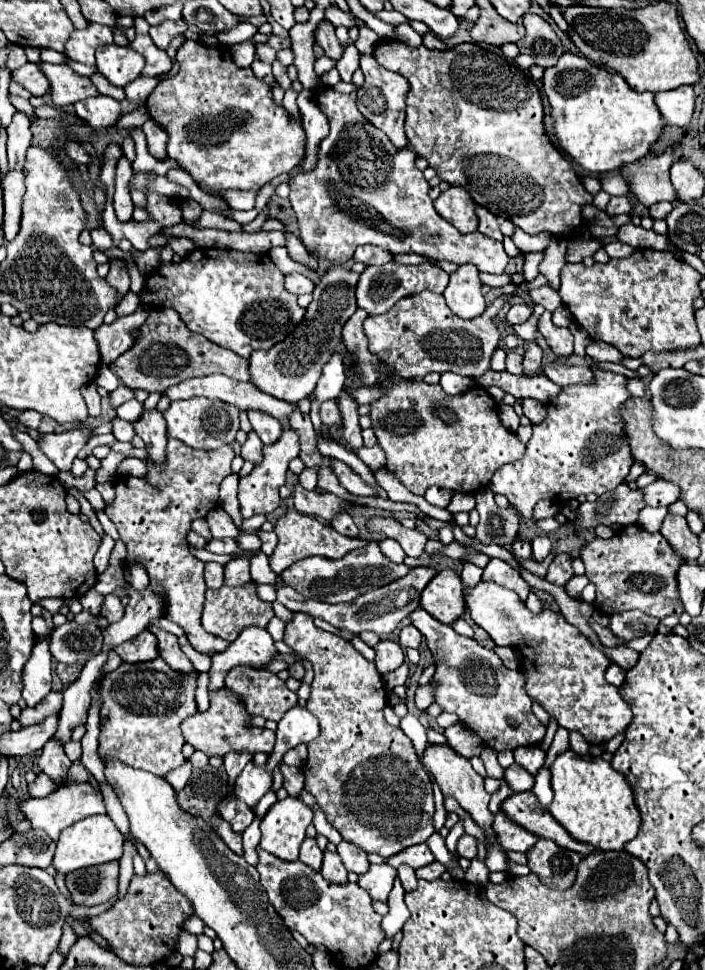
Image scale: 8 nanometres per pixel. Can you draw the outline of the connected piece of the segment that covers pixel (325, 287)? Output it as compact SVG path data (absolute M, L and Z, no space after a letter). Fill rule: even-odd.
M329 267L327 273L319 279L313 291L313 301L307 307L305 321L281 343L273 345L269 351L253 351L249 357L251 383L263 393L269 393L277 399L297 403L309 397L321 377L321 369L327 363L329 355L337 349L341 341L341 329L345 321L357 311L355 303L355 285L359 275L345 267Z

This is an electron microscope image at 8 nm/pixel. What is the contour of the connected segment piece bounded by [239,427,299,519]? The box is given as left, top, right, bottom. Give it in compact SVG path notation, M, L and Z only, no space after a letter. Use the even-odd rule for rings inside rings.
M285 427L281 439L273 445L265 445L263 447L263 463L255 465L255 469L247 475L239 479L239 511L243 515L243 519L249 519L253 515L265 515L271 513L277 505L279 505L279 487L283 487L285 483L285 473L289 467L289 461L295 459L299 455L299 439L293 433L291 427Z

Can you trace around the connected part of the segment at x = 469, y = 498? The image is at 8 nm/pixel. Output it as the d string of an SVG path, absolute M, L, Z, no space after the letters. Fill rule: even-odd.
M455 493L451 503L449 503L449 511L455 515L459 511L471 511L475 507L475 497L473 495L463 495L463 493Z

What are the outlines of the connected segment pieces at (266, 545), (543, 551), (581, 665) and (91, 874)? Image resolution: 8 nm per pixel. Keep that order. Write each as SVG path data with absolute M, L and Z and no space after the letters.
M259 531L257 535L259 535L259 539L263 541L261 551L263 551L265 555L271 555L273 549L275 549L275 545L277 545L277 535L275 535L273 531Z
M535 537L531 545L533 545L533 559L535 561L543 561L551 551L551 541L547 537Z
M485 581L465 595L465 601L471 619L483 627L497 645L511 645L521 651L521 671L527 677L527 693L539 701L561 727L579 731L593 745L603 745L627 729L631 709L623 703L617 687L609 685L603 677L611 661L595 649L577 627L569 625L563 615L547 609L533 615L515 591Z
M119 861L103 863L103 867L87 867L87 871L73 871L65 877L67 889L75 905L93 907L117 895Z

